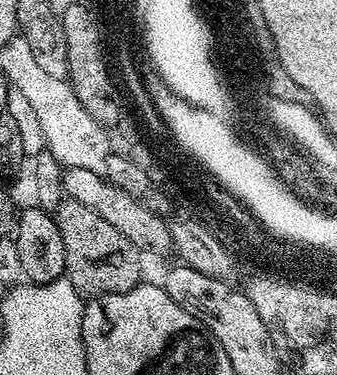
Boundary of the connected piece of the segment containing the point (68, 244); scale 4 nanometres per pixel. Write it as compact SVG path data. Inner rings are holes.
M63 199L53 216L61 231L61 243L65 243L65 276L80 295L90 299L110 293L124 293L140 284L142 277L139 276L143 273L143 265L139 262L141 250L121 231L111 227L84 203L70 199Z

